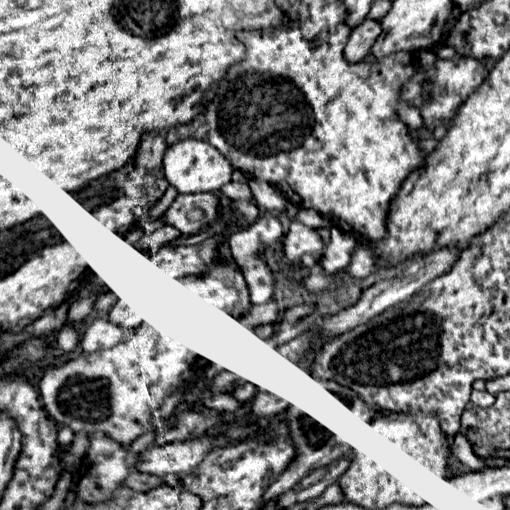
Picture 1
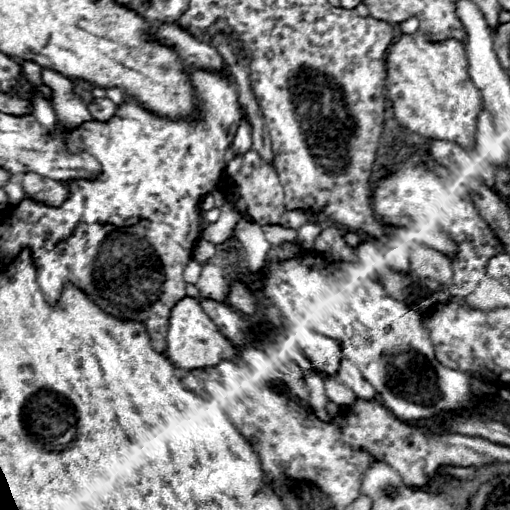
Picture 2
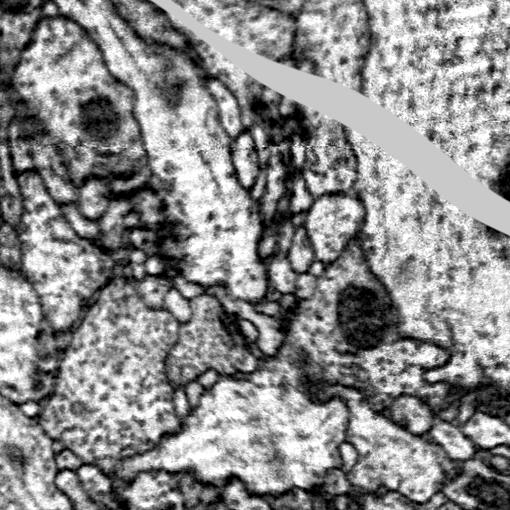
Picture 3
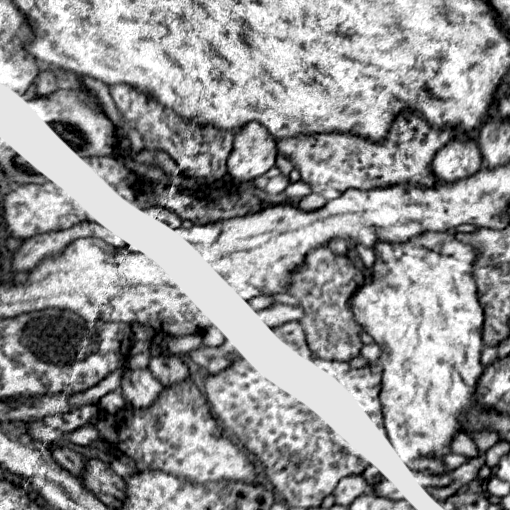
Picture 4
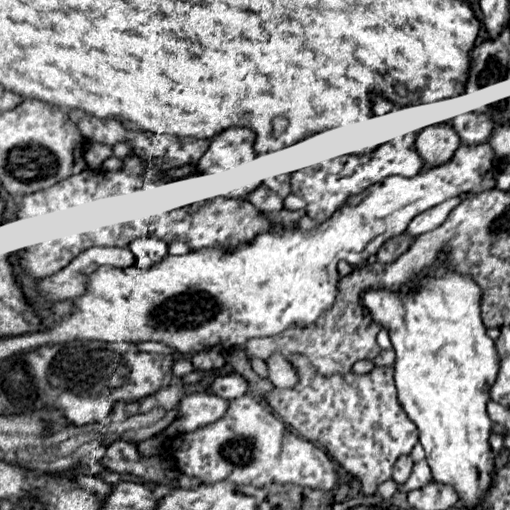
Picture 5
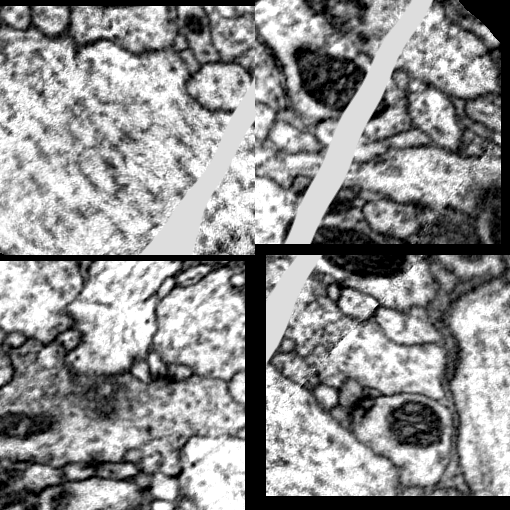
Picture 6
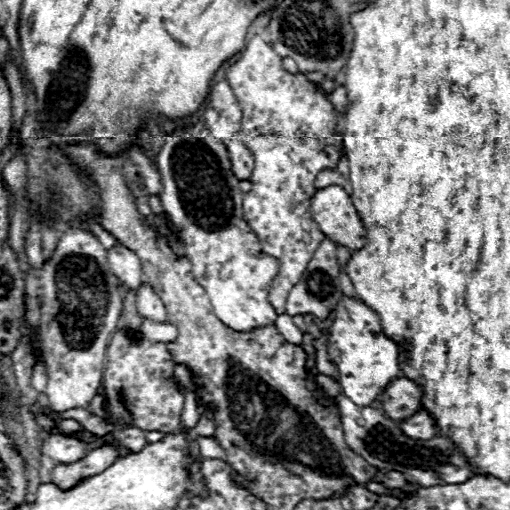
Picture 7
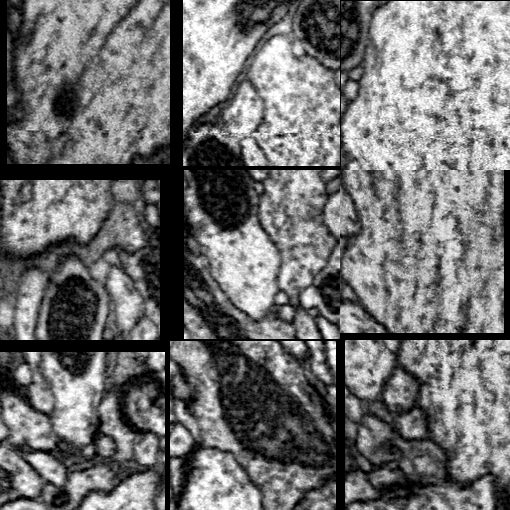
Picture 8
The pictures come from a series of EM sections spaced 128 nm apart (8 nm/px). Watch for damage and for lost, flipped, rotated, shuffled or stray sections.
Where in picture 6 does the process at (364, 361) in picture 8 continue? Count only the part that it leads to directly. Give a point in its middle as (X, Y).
(145, 26)

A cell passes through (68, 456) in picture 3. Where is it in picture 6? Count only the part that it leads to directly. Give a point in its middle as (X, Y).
(189, 276)

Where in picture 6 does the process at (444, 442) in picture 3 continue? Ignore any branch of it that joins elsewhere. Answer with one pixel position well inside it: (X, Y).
(14, 11)

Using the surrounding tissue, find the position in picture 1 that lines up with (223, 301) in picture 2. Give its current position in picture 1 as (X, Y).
(223, 200)

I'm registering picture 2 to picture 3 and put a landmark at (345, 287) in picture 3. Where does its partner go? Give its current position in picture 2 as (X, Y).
(151, 289)

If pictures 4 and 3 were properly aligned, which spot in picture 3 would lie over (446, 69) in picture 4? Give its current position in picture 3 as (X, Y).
(475, 366)

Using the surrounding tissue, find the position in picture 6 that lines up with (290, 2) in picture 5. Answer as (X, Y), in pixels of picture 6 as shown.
(93, 183)

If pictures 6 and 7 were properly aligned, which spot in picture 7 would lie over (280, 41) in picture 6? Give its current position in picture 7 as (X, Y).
(85, 350)

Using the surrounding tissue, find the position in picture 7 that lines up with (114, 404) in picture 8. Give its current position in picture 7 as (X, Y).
(119, 392)

